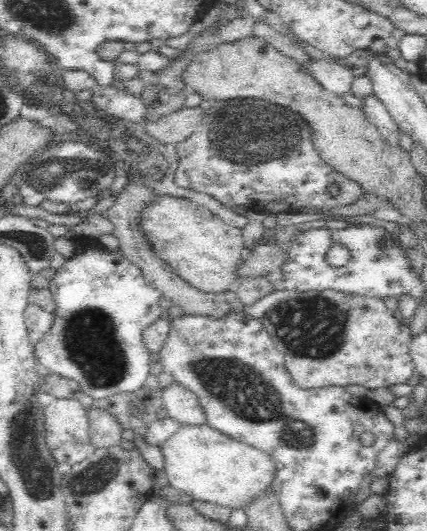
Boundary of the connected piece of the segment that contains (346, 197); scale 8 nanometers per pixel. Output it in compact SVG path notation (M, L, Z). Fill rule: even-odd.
M235 98L214 100L206 114L200 119L196 132L179 145L180 167L175 182L183 188L206 192L230 207L240 207L247 211L276 213L302 213L303 209L332 210L356 203L361 199L362 188L350 182L333 170L314 146L314 131L302 115L286 106L269 103L255 98ZM330 182L342 185L338 198L326 196L326 186Z

